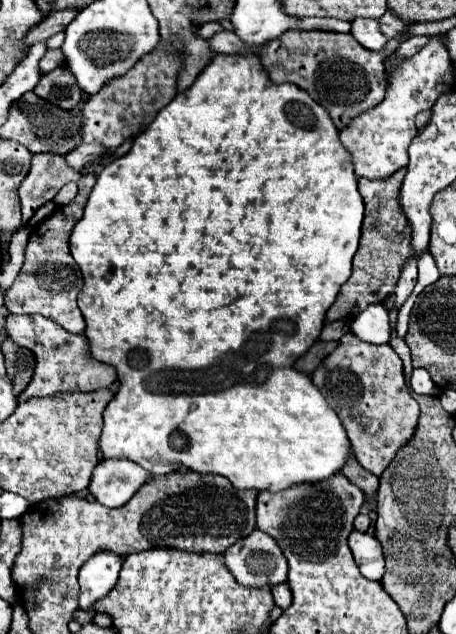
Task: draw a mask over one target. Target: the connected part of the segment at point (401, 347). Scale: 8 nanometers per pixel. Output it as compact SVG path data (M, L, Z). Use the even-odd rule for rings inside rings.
M396 335L390 339L390 345L392 349L398 353L398 357L404 361L404 373L406 373L406 379L410 377L410 369L412 369L412 363L410 363L410 351L408 351L408 345L404 343L404 339L398 339Z

